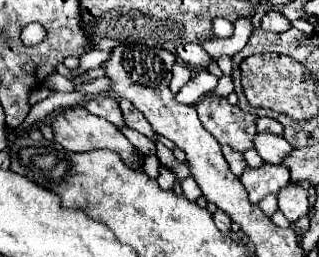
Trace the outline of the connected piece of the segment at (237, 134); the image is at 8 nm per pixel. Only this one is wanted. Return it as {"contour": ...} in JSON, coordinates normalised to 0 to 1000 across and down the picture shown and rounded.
{"contour":[[[649,374],[611,420],[636,498],[649,498],[687,560],[712,560],[737,591],[793,576],[787,537],[806,521],[806,451],[762,436],[749,412],[724,412],[712,381],[687,374]]]}

